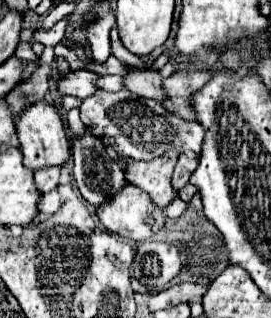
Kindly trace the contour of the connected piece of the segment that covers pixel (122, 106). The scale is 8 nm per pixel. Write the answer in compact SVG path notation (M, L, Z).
M97 89L89 99L81 103L79 109L81 109L81 121L85 123L85 127L95 137L99 137L105 145L109 143L119 155L131 157L135 161L151 161L163 155L171 147L179 149L181 157L175 171L175 189L179 191L189 183L191 173L199 165L201 145L205 137L205 129L199 123L177 119L175 115L167 113L165 107L159 105L155 99L143 99L139 95L133 95L127 89L121 89L117 93Z

